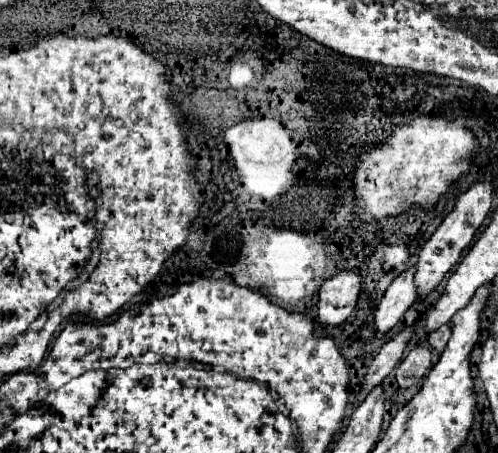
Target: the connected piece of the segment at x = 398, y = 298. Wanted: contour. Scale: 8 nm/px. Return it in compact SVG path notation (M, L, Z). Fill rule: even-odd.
M414 266L404 270L386 290L380 306L376 310L376 336L384 336L394 328L404 312L418 300L418 290L414 290Z

